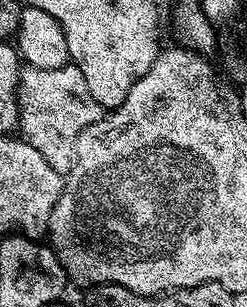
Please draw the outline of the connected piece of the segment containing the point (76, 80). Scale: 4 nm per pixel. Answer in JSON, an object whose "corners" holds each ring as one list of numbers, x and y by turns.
{"corners":[[68,62,59,69,38,69,24,63,19,69,19,122,17,132,22,139,29,142,35,150,40,151,41,158,63,174,68,171,67,151,75,144,75,139,86,128,91,128,105,115,102,104,89,94,85,74,74,62]]}

